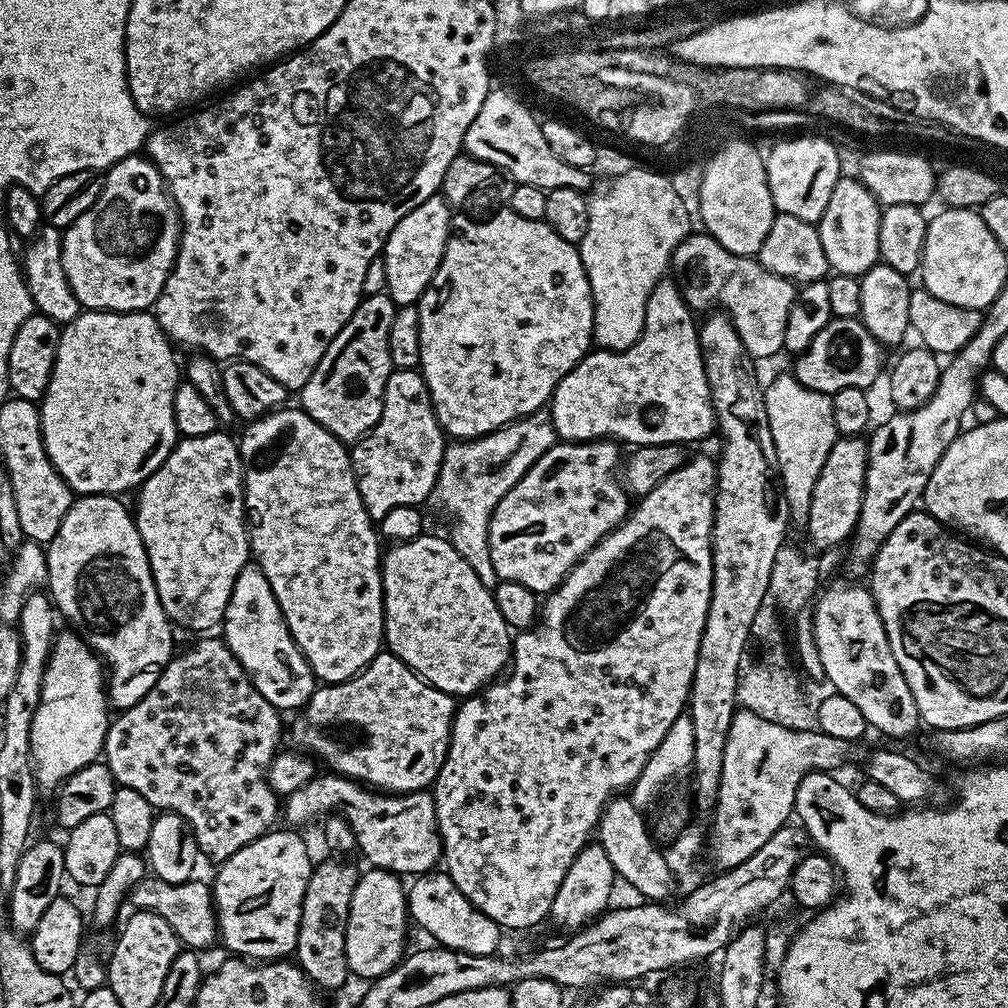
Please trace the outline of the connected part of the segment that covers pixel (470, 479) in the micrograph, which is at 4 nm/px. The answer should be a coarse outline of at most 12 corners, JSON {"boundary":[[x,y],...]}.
{"boundary":[[541,410],[445,447],[430,505],[447,539],[498,583],[498,502],[558,437]]}

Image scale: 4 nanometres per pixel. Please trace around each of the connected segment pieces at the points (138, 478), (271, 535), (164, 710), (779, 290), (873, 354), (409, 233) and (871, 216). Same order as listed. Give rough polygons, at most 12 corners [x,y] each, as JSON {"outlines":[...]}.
{"outlines":[[[151,311],[60,330],[40,429],[73,493],[139,489],[178,443]],[[299,406],[238,436],[251,559],[317,681],[384,644],[381,541]],[[223,639],[111,721],[117,785],[215,862],[273,831],[281,713]],[[685,236],[670,276],[718,306],[754,358],[784,348],[797,285],[714,237]],[[835,317],[795,357],[810,390],[871,389],[885,349]],[[443,195],[414,206],[382,255],[386,291],[416,304],[446,250]],[[841,178],[818,221],[828,267],[861,277],[880,259],[882,206]]]}

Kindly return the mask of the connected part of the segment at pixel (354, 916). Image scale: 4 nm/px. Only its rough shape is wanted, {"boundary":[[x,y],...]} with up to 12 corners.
{"boundary":[[369,867],[345,928],[349,973],[368,982],[405,955],[406,884]]}

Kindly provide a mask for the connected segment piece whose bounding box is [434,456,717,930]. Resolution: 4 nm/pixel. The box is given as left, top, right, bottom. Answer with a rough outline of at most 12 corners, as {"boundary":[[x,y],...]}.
{"boundary":[[716,465],[639,497],[457,707],[442,864],[549,919],[685,711]]}

